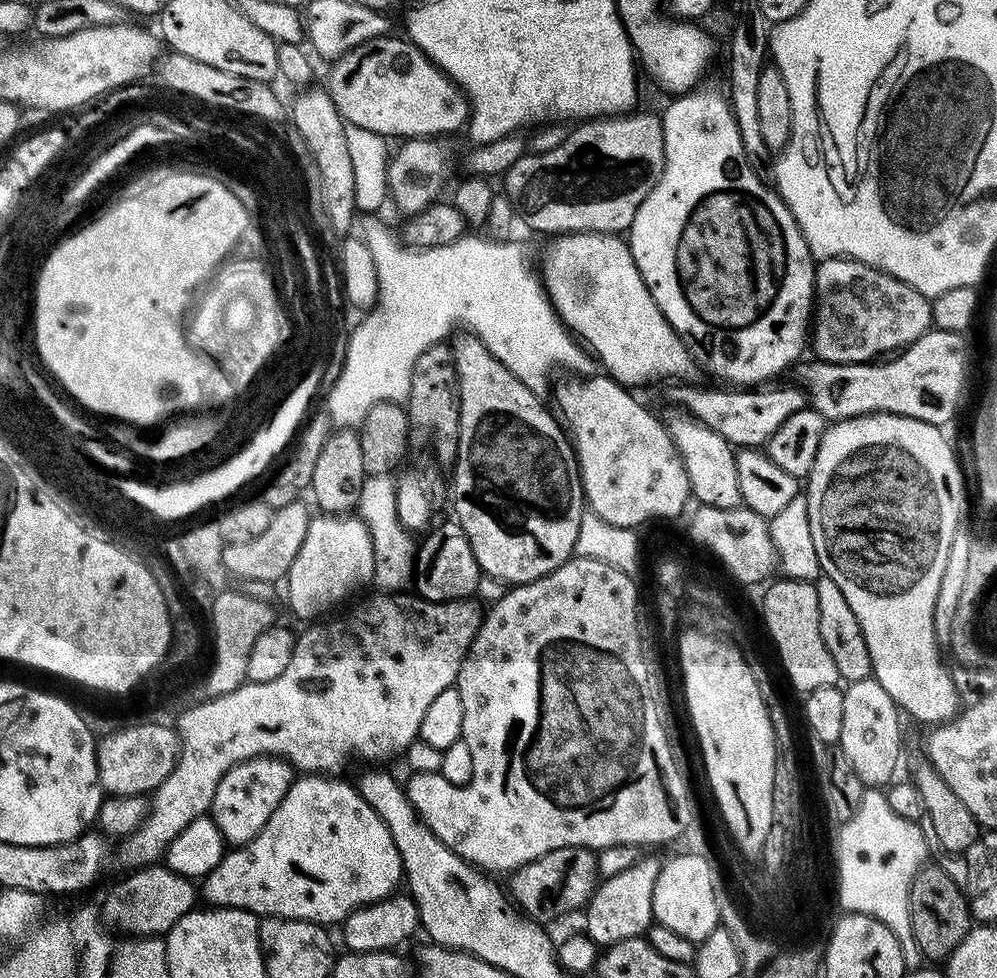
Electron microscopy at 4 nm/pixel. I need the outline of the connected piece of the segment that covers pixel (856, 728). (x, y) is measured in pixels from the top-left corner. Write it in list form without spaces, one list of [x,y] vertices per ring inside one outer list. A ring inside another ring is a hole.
[[[876,679],[859,680],[844,688],[839,746],[865,789],[883,789],[893,783],[900,764],[900,716],[894,698]]]

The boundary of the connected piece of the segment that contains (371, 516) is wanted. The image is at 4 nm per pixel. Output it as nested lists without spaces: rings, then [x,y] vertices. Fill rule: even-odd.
[[[369,476],[363,482],[362,492],[357,504],[358,514],[371,534],[374,546],[375,574],[373,581],[386,592],[405,591],[411,585],[415,575],[416,540],[411,531],[402,527],[397,517],[397,481],[391,476]]]

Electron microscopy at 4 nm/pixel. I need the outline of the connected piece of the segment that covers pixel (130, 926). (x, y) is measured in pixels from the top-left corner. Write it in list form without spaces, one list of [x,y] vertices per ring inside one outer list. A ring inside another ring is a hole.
[[[157,862],[124,874],[109,890],[98,911],[113,933],[128,938],[160,938],[172,929],[174,922],[197,907],[196,896],[198,900],[198,888],[193,881],[174,874],[163,863]]]

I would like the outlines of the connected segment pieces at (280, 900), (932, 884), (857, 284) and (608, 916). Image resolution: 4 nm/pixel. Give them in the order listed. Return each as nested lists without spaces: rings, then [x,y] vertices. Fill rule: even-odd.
[[[328,774],[297,775],[286,790],[286,798],[282,798],[278,810],[274,810],[274,814],[270,814],[270,822],[266,822],[263,830],[248,844],[242,844],[225,851],[222,862],[218,862],[218,866],[214,866],[214,870],[210,870],[210,874],[203,877],[203,899],[205,896],[208,899],[205,901],[211,907],[241,908],[243,912],[252,912],[257,918],[285,916],[295,920],[309,920],[315,924],[333,926],[332,924],[339,925],[344,921],[354,909],[361,908],[364,904],[373,904],[393,895],[397,891],[396,883],[401,883],[402,880],[402,865],[398,850],[394,846],[394,838],[390,838],[390,830],[386,830],[382,818],[378,818],[378,814],[374,814],[374,810],[360,797],[360,793],[356,791],[355,787],[349,781],[347,784],[346,781],[340,779],[344,778],[333,778]]]
[[[922,867],[910,884],[908,900],[911,941],[928,959],[943,961],[968,933],[972,919],[967,899],[964,900],[940,869],[930,867]]]
[[[836,257],[819,261],[810,348],[828,364],[865,364],[892,350],[899,351],[933,325],[929,297],[892,275],[860,260]]]
[[[641,855],[630,870],[607,877],[604,885],[591,893],[588,904],[588,917],[584,924],[588,939],[598,946],[607,946],[622,942],[626,938],[644,936],[654,923],[652,907],[654,906],[654,882],[660,873],[661,857]],[[592,900],[592,901],[591,901]]]

